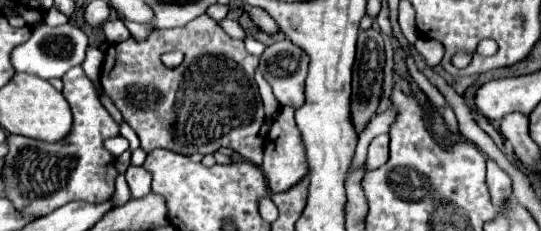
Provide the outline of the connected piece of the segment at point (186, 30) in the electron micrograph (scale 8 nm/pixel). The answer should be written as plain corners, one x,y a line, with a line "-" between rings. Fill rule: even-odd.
198,16
196,20
188,22
184,28
172,28
172,30
154,30
144,42
136,42
134,38
128,38
126,42
120,42
120,44
110,44
104,52
104,64
102,64
102,74
100,74
100,84
104,88
104,92
110,96
110,100
116,104
116,108
122,112
122,118
130,124
130,128
138,134
140,138
140,148
144,152
152,152
156,148
166,148
170,152
180,152
184,156
190,156
190,154
212,154
216,152
218,148
226,146
226,148
232,148
234,152
238,152
244,160
260,166
260,160
262,160
262,138
258,138
258,130
264,122
264,108
262,108
262,100
260,100
260,94
258,94
258,86
254,82
254,70
258,66
258,58
248,54
246,48
244,48
244,42
242,40
232,40
220,26
218,22
214,22
210,16
-
170,50
180,50
184,52
184,62
178,66
178,68
166,68
160,60
160,56
164,52
170,52

